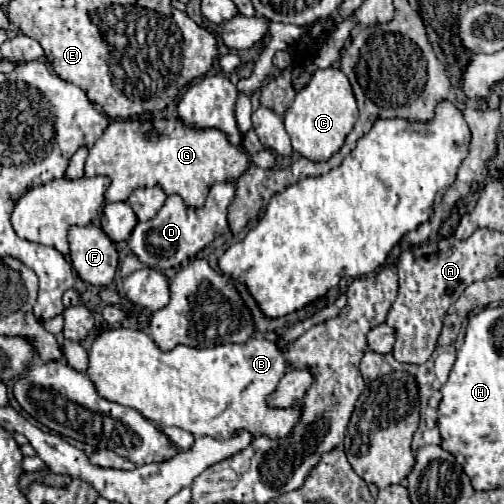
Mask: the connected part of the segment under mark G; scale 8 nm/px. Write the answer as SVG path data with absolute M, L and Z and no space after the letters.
M177 118L159 124L159 130L153 122L113 120L91 148L85 160L85 176L107 176L111 180L105 202L125 202L135 188L159 186L165 194L177 192L189 206L201 206L213 182L237 180L245 166L249 166L249 154L239 146L229 146L219 130L185 130Z

